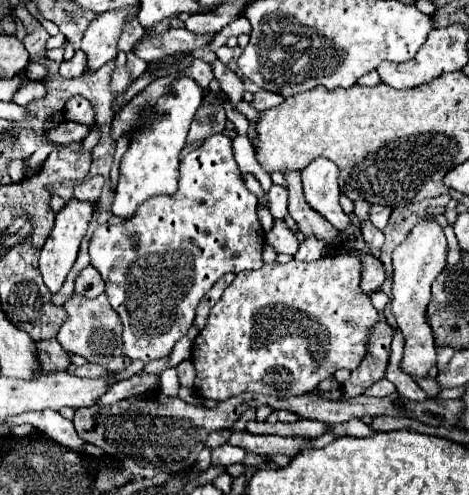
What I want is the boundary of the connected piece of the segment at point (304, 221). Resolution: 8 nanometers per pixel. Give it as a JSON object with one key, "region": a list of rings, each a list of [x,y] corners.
{"region":[[[285,173],[287,179],[287,189],[289,189],[289,213],[291,217],[297,221],[299,229],[305,235],[315,235],[319,239],[323,239],[325,243],[339,243],[341,235],[339,231],[329,225],[329,221],[325,221],[319,213],[315,213],[315,209],[309,207],[309,203],[303,197],[303,189],[301,189],[301,173]]]}

